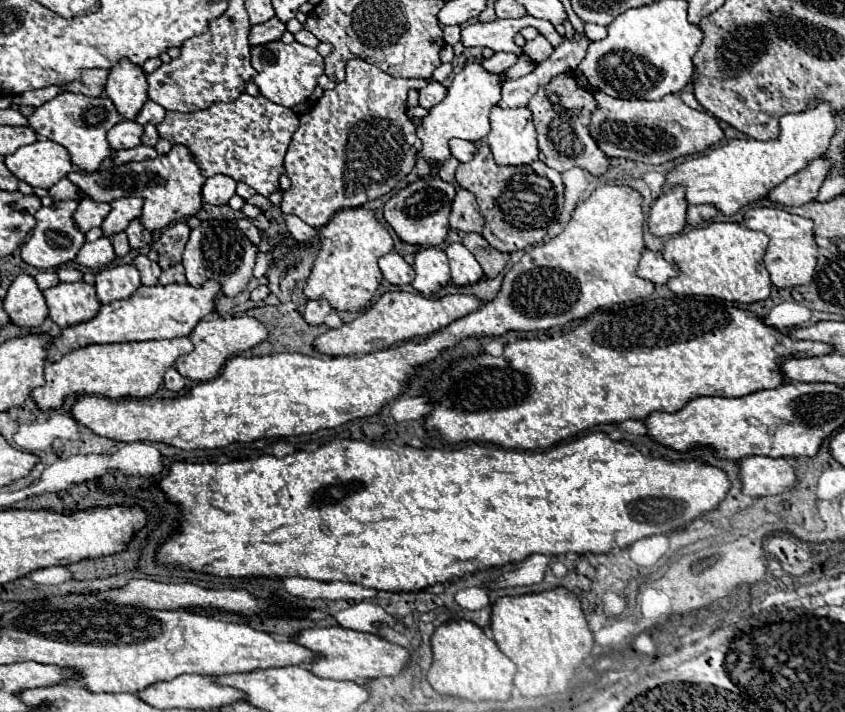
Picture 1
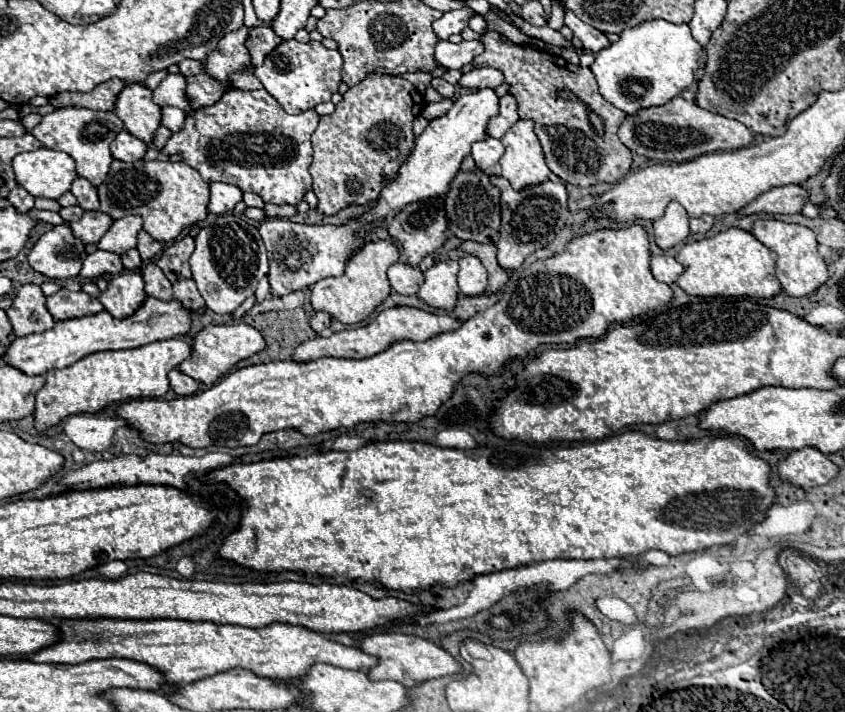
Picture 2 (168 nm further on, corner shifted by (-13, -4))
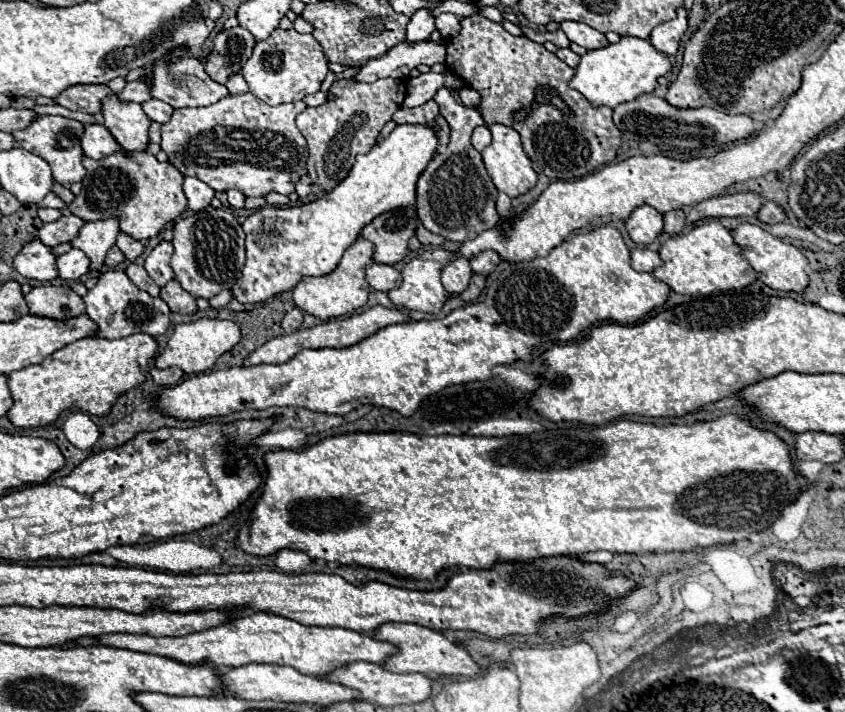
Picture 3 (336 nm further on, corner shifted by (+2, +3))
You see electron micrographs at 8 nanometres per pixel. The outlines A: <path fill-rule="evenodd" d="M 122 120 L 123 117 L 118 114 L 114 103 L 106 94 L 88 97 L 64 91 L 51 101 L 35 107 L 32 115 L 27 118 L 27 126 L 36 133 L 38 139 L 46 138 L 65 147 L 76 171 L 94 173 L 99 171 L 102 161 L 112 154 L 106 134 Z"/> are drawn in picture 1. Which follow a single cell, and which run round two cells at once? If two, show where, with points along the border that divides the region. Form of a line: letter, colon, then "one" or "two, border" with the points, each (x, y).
A: one

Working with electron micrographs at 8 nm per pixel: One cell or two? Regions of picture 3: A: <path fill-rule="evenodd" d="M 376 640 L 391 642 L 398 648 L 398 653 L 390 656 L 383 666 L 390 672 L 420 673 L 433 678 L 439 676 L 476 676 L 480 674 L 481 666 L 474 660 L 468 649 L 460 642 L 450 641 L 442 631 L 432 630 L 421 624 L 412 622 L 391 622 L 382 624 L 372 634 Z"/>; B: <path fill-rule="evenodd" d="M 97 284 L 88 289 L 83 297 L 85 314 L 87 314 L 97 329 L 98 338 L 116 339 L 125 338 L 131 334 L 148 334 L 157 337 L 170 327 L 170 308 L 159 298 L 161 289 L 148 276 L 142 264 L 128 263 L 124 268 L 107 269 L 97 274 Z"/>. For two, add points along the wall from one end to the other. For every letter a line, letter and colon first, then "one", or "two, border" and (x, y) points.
A: one
B: two, border (124, 268), (125, 275), (140, 290), (158, 297)

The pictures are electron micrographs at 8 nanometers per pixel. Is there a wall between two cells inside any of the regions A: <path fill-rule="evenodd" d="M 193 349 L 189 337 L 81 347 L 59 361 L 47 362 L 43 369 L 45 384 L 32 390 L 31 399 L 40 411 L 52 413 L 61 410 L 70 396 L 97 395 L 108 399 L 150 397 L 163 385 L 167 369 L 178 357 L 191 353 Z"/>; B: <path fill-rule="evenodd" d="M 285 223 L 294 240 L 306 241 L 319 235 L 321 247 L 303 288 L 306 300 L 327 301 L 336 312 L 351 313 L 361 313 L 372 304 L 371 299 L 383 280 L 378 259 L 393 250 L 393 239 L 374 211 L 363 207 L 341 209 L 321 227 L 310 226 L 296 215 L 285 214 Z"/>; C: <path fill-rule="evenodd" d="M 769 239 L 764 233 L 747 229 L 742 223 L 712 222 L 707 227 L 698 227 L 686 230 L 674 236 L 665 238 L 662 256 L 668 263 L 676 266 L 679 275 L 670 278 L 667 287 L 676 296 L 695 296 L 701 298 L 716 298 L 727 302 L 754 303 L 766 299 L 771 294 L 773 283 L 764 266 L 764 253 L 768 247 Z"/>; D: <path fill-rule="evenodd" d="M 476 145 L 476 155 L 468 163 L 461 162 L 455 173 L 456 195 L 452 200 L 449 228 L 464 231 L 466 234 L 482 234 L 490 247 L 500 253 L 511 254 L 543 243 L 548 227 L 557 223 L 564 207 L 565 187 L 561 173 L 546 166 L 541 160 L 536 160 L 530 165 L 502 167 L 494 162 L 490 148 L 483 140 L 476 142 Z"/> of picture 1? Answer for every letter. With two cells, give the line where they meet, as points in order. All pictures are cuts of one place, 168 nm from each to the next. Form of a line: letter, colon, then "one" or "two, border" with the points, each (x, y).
A: one
B: one
C: one
D: two, border (456, 186), (463, 186), (475, 196), (475, 201), (484, 220), (481, 233)

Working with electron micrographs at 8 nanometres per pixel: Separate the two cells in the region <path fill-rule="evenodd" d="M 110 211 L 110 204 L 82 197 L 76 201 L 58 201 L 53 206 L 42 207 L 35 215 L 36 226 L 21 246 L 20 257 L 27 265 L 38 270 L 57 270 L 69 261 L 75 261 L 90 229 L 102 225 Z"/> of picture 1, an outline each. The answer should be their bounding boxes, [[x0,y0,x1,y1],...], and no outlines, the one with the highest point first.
[[72,196,110,234],[20,201,85,270]]

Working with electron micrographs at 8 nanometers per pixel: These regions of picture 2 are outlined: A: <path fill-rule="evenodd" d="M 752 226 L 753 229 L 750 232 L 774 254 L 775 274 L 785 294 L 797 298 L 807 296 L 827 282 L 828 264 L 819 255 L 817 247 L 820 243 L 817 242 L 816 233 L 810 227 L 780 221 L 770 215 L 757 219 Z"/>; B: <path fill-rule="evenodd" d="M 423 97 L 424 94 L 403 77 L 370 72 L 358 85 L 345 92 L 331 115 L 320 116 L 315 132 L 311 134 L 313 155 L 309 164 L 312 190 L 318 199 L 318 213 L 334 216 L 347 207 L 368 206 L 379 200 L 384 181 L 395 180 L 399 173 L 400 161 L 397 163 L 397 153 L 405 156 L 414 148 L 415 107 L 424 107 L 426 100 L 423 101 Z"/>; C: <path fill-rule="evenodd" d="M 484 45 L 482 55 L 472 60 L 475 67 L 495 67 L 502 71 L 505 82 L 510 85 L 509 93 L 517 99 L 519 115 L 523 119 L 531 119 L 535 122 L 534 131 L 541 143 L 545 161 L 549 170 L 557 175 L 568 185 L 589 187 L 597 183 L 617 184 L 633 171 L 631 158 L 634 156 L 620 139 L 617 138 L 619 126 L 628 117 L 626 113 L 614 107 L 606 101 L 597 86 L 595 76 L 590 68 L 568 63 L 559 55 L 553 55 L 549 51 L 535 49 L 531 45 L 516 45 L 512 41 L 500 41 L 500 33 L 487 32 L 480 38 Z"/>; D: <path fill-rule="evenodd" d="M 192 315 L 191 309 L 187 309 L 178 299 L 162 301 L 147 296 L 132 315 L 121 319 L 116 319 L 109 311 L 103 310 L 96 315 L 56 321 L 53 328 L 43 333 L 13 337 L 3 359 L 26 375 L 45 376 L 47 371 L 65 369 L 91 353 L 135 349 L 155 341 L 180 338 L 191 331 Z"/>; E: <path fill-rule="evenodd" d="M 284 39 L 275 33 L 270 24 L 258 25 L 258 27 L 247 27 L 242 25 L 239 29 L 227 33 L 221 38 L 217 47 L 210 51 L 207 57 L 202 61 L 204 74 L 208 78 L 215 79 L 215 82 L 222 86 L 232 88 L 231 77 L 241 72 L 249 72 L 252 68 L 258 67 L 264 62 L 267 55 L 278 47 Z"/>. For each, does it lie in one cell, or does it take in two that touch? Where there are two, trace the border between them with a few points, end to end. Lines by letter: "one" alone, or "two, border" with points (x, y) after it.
A: one
B: one
C: one
D: one
E: two, border (252, 28), (248, 32), (246, 41), (252, 67)

